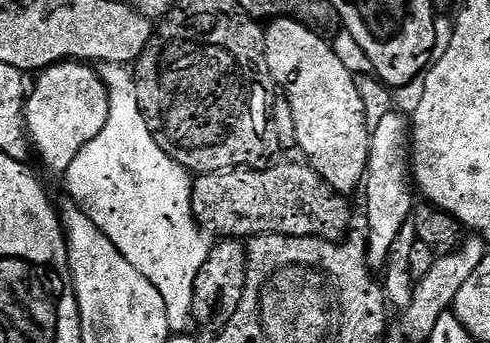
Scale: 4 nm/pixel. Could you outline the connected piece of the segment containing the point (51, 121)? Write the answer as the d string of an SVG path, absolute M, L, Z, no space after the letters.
M68 61L56 63L53 67L48 67L46 71L38 76L35 88L30 88L25 99L25 131L30 142L39 150L39 155L43 158L43 163L51 171L66 173L73 157L93 139L101 129L105 127L105 121L109 117L109 93L104 85L102 77L94 66L83 61Z

